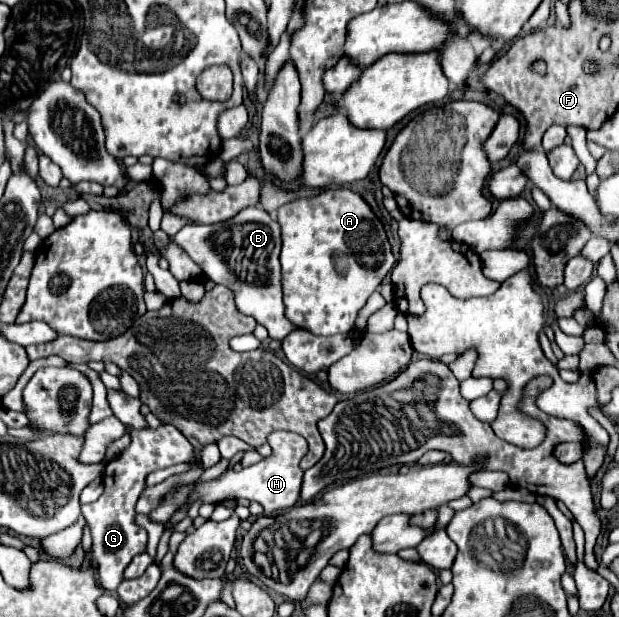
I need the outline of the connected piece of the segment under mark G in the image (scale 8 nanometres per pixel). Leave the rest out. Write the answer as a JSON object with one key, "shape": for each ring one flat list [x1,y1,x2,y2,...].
{"shape":[[163,424,153,429,134,429,130,433,132,443,122,451,120,457,112,459,104,469,104,493,98,501,90,505,82,505,82,515,88,521,90,533,92,533,92,553,90,559,98,563,98,585,104,591,116,591,116,587,124,579,124,569,132,561,134,555,146,551,146,529,134,525,134,505,144,491,146,475,156,469,164,469,176,463,184,463,192,459,192,445,190,441,176,431,176,427,170,424]]}

